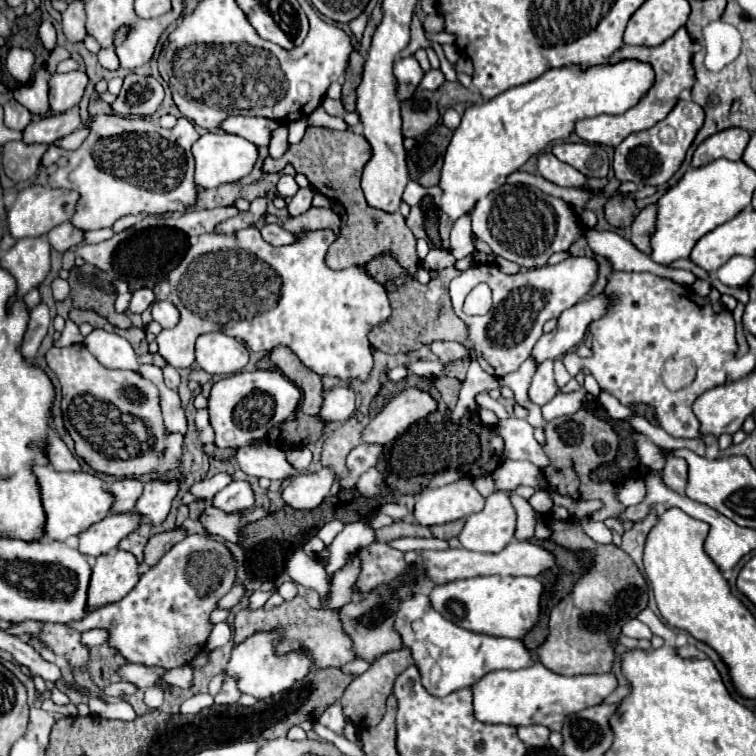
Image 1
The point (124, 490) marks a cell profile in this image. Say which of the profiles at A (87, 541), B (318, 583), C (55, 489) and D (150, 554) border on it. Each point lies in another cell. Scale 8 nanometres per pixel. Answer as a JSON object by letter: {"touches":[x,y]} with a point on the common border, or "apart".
{"A":{"touches":[121,512]},"B":"apart","C":{"touches":[111,496]},"D":"apart"}

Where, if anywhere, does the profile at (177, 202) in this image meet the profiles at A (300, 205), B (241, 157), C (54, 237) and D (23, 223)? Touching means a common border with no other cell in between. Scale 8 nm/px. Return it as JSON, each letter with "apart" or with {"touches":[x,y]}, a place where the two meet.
{"A":"apart","B":{"touches":[193,163]},"C":{"touches":[75,227]},"D":{"touches":[66,189]}}

